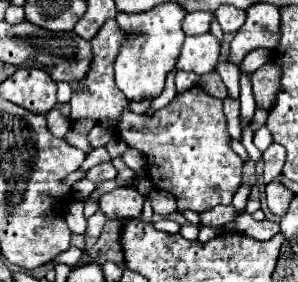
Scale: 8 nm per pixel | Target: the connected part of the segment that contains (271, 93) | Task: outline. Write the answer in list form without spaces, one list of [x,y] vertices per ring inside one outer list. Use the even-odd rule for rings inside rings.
[[[272,60],[250,74],[256,108],[262,108],[266,112],[270,112],[274,108],[276,96],[280,92],[280,78],[282,78],[282,70]]]

